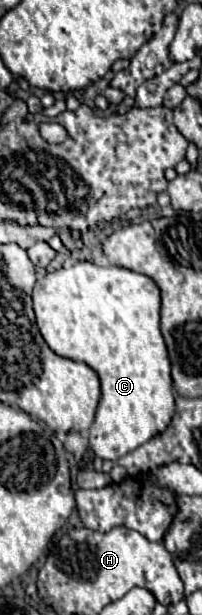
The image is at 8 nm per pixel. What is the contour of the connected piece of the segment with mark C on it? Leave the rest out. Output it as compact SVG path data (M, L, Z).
M77 262L37 280L33 288L33 310L37 326L55 354L85 362L99 374L103 396L89 432L89 448L95 456L103 460L117 460L165 432L175 414L175 394L171 362L159 328L161 292L149 276L117 266L103 268L93 262Z

